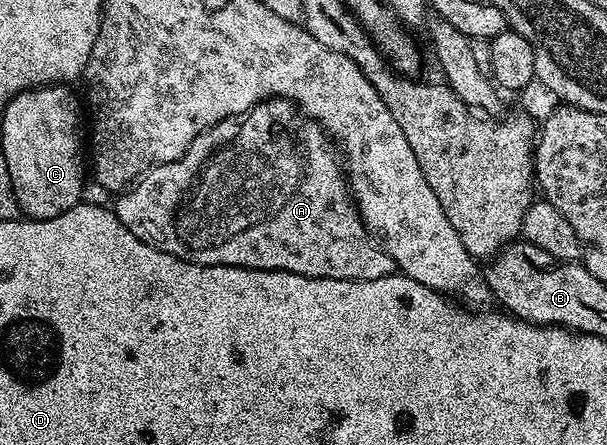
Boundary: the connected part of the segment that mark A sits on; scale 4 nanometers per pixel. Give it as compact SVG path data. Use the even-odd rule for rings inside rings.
M272 97L261 104L253 106L238 119L228 119L207 129L173 163L155 165L147 170L134 185L120 192L113 204L113 212L137 239L149 243L154 249L165 251L174 257L192 261L198 265L232 265L246 269L276 269L289 271L306 277L324 277L325 279L341 279L342 281L372 281L382 277L392 276L396 272L395 260L390 257L376 242L367 229L367 224L361 219L359 210L355 207L353 194L348 186L344 166L340 154L333 144L326 129L317 121L298 112L291 113L292 102L281 97Z

